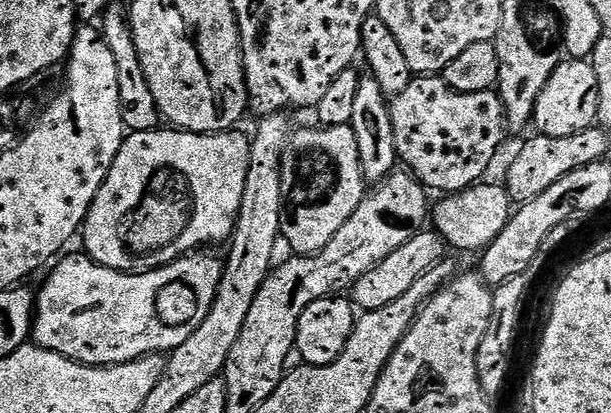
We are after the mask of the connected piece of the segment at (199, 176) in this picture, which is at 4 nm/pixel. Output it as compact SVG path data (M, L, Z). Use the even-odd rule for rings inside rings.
M168 129L161 131L134 131L126 134L123 145L91 205L91 209L85 218L83 228L83 239L85 235L84 254L96 261L99 265L110 267L116 271L127 271L130 273L140 273L143 271L154 271L157 267L166 267L176 259L183 259L186 255L200 252L208 243L224 244L233 234L233 226L237 224L237 214L243 205L243 191L247 185L247 169L249 168L249 144L250 136L240 135L240 130L218 131L211 135L196 135L194 131L183 131L180 129Z

